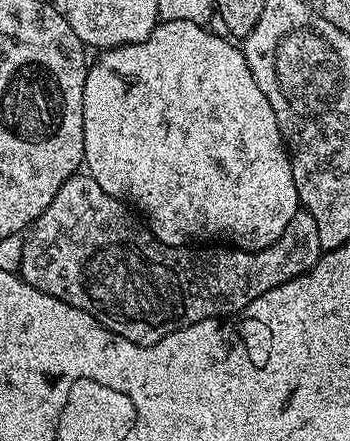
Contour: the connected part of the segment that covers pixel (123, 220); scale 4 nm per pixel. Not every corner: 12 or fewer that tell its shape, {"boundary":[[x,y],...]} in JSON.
{"boundary":[[89,174],[25,239],[27,285],[132,343],[225,319],[323,254],[159,241]]}

